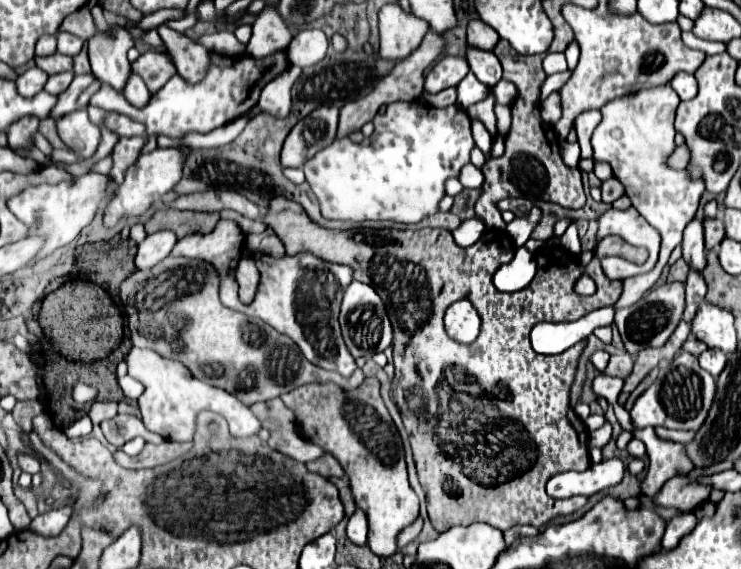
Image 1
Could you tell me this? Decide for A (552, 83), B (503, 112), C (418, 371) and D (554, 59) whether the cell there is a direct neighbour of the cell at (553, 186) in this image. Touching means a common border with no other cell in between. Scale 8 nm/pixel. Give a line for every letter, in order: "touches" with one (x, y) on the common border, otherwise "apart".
A: touches (541, 86)
B: touches (510, 121)
C: touches (495, 227)
D: touches (542, 65)

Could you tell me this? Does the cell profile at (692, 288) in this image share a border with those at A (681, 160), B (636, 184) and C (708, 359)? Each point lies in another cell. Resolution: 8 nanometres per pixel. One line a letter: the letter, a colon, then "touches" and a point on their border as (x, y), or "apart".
A: apart
B: apart
C: apart

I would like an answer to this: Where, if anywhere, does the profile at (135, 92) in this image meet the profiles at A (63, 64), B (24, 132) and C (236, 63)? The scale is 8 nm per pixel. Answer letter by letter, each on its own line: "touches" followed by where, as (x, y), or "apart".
A: apart
B: apart
C: touches (132, 103)

